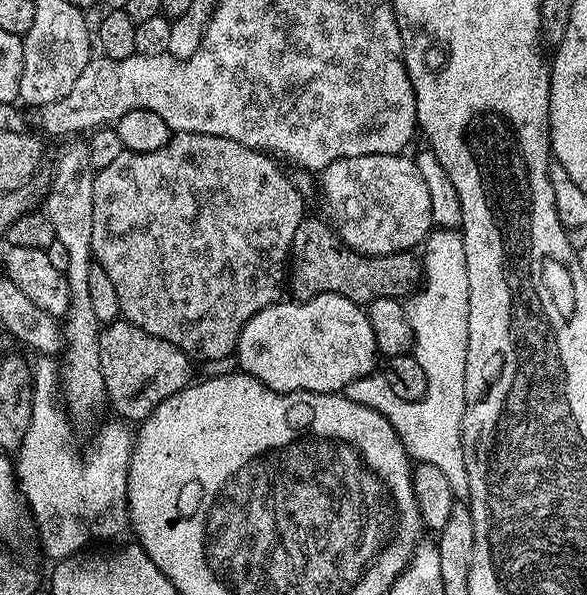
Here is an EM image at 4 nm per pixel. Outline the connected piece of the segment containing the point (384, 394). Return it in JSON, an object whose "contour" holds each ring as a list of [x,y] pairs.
{"contour":[[[425,148],[422,149],[421,155],[416,155],[415,161],[417,164],[417,173],[420,174],[421,178],[427,184],[427,192],[431,196],[431,212],[433,213],[433,221],[438,227],[440,226],[453,226],[453,230],[447,230],[445,228],[435,228],[430,231],[430,234],[426,238],[423,244],[423,251],[421,254],[422,259],[422,283],[404,303],[403,309],[405,312],[405,318],[408,320],[409,327],[413,332],[413,346],[411,352],[419,364],[423,368],[423,372],[427,374],[427,392],[424,398],[421,398],[417,402],[408,402],[407,400],[399,400],[399,396],[395,396],[395,392],[391,392],[391,384],[387,384],[384,373],[374,372],[363,376],[359,380],[351,380],[351,384],[347,384],[344,388],[345,397],[349,398],[355,404],[363,404],[367,408],[375,408],[382,414],[386,420],[391,424],[391,428],[395,428],[395,432],[401,438],[401,443],[405,445],[405,449],[409,451],[410,455],[417,462],[426,462],[431,464],[435,468],[439,468],[439,472],[443,472],[443,476],[447,476],[447,480],[451,483],[454,495],[458,499],[465,500],[469,496],[469,481],[467,480],[467,468],[465,467],[465,457],[463,456],[463,444],[461,443],[461,429],[463,428],[463,412],[465,411],[465,365],[467,364],[467,344],[470,340],[470,284],[468,283],[467,275],[467,262],[466,262],[466,249],[463,245],[462,236],[457,227],[461,224],[461,205],[459,204],[459,196],[455,192],[455,188],[451,184],[451,180],[447,176],[447,172],[443,172],[443,164],[439,164],[439,160],[433,155],[432,150]]]}

